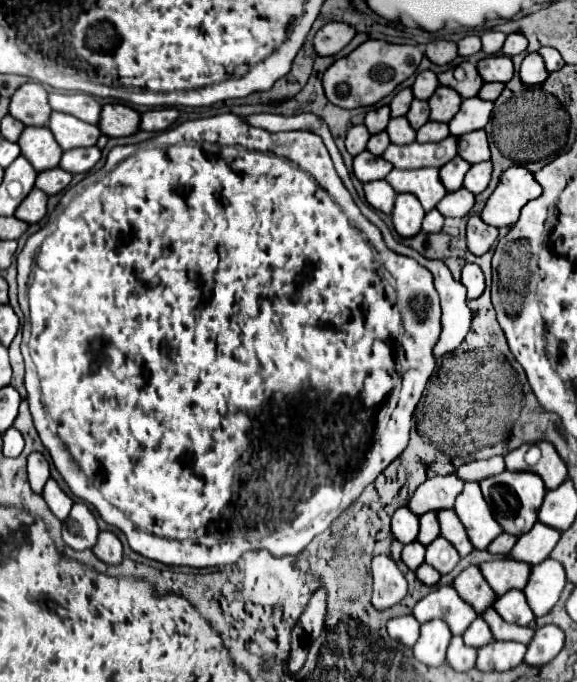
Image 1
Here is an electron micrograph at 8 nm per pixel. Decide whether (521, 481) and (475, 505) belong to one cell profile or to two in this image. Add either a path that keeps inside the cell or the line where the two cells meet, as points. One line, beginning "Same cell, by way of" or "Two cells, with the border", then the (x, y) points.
Two cells, with the border (479, 483), (483, 498), (488, 502), (492, 515), (495, 517), (495, 520), (499, 523), (499, 526), (501, 526), (501, 528), (503, 529), (503, 532)

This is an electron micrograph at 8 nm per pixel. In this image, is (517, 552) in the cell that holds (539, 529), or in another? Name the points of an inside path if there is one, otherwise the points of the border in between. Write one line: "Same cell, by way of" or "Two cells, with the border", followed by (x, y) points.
Same cell, by way of (531, 543)

